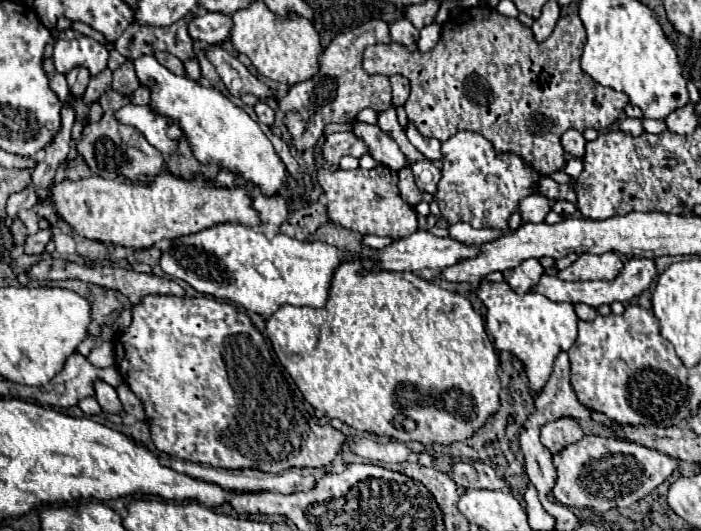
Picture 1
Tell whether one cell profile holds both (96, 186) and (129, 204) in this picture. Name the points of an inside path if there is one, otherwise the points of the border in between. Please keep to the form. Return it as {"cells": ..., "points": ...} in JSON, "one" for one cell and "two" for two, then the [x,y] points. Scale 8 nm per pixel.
{"cells":"one","points":[[126,195]]}

